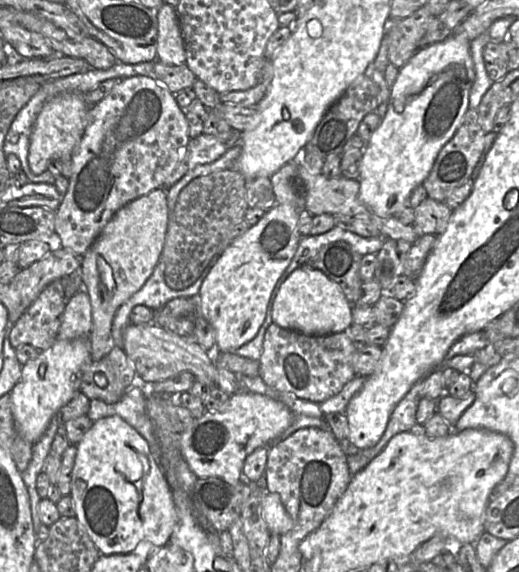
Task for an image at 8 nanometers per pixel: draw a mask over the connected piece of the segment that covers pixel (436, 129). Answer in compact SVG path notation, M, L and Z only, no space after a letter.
M452 34L443 41L418 49L399 68L398 76L391 86L387 112L364 147L358 179L360 201L377 216L381 218L395 216L408 206L413 190L426 180L440 150L461 124L469 109L469 94L475 79L470 42L465 35Z

